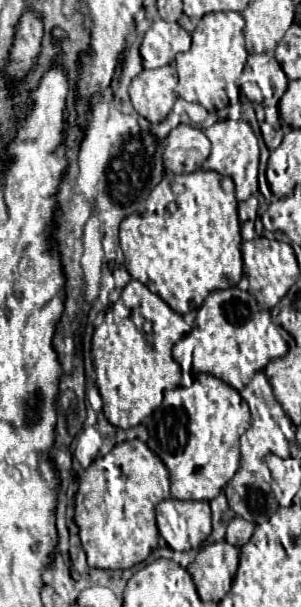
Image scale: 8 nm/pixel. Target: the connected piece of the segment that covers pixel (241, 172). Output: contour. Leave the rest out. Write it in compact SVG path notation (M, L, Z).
M220 120L206 130L208 140L212 142L212 152L204 162L206 170L216 170L218 174L230 176L236 184L236 198L246 200L258 190L258 170L260 162L259 142L248 122Z

